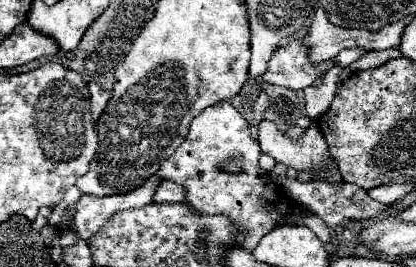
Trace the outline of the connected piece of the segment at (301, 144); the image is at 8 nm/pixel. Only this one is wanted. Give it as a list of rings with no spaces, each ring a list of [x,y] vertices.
[[[261,121],[259,123],[259,139],[261,139],[261,151],[277,159],[277,163],[283,163],[287,167],[295,167],[297,171],[319,167],[325,157],[329,155],[325,137],[321,131],[307,131],[299,141],[289,139],[283,135],[275,123]]]

